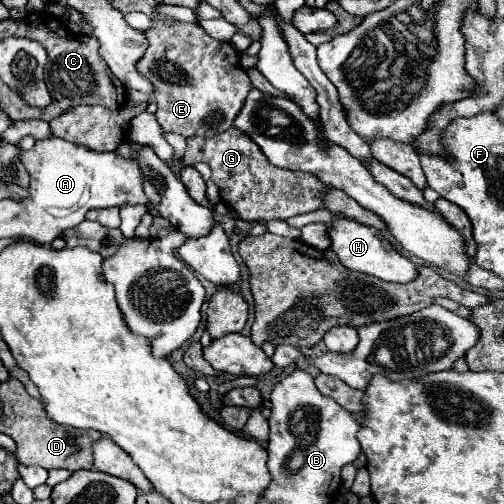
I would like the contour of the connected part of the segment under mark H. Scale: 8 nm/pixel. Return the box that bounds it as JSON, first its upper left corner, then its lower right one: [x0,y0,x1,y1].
[326,217,416,283]

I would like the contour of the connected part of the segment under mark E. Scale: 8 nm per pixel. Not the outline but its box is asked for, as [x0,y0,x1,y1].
[136,21,252,137]

